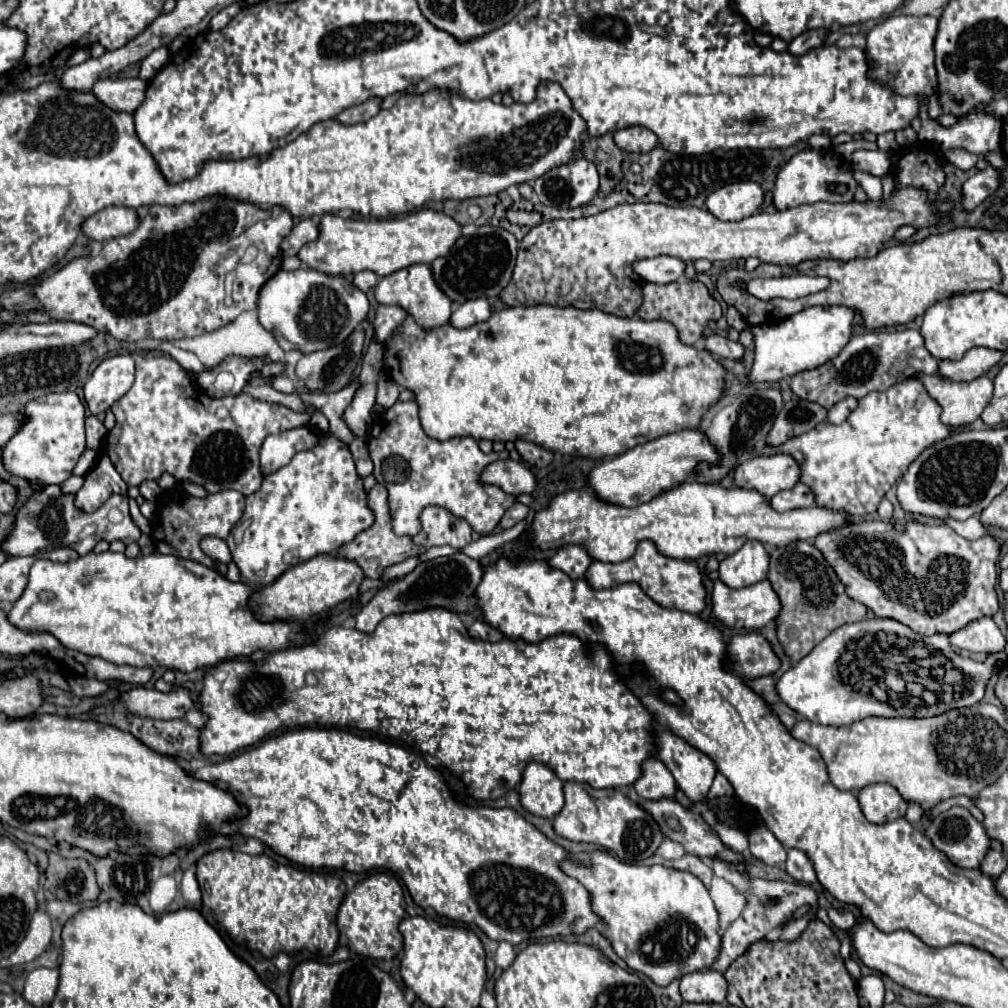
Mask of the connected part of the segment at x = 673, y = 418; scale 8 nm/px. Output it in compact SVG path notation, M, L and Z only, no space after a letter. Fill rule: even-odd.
M515 306L515 308L503 308L499 312L493 312L489 320L475 324L471 328L455 328L451 324L443 324L437 328L423 328L419 326L413 316L407 316L401 326L393 332L393 336L383 344L383 366L391 380L395 380L399 386L411 390L415 394L415 402L419 406L419 418L425 434L435 440L451 440L455 436L471 436L475 440L529 440L535 442L551 452L571 454L571 456L587 456L587 458L605 458L605 456L619 456L627 452L629 448L635 448L637 444L645 444L649 440L655 440L669 432L679 432L685 428L697 428L701 416L719 402L723 380L725 380L725 368L711 358L707 350L697 352L693 346L687 346L679 340L677 330L673 324L665 320L637 320L637 318L617 318L609 316L601 310L577 310L577 308L557 308L557 306Z

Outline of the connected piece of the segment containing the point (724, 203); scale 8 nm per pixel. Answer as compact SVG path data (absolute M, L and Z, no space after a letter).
M755 182L727 184L711 192L705 200L707 210L719 220L743 220L751 216L763 202L763 190Z

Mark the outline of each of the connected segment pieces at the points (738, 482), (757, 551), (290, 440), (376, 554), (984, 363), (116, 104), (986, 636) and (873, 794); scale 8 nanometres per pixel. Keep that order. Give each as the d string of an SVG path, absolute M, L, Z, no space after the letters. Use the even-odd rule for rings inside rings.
M753 456L735 468L735 486L757 490L771 498L799 482L799 468L791 456Z
M747 540L735 554L719 564L719 578L729 588L743 588L767 578L769 552L757 540Z
M309 426L305 428L293 428L285 430L273 436L265 438L265 444L261 446L261 470L263 474L273 474L287 466L295 452L309 450L317 444L321 434L311 430Z
M375 484L369 490L369 508L373 508L373 514L377 516L375 524L371 528L367 528L365 532L357 534L355 540L349 542L347 546L343 546L343 550L337 556L345 556L345 558L357 562L369 578L379 578L385 568L389 568L393 564L399 564L399 562L403 562L403 560L407 560L411 556L419 556L419 554L425 552L425 548L413 544L413 540L409 536L397 536L393 532L389 504L387 504L387 488L383 484Z
M973 348L959 362L943 360L939 364L939 374L955 382L971 382L979 376L985 376L995 364L999 364L1001 358L1003 358L1001 350Z
M105 78L97 80L93 94L113 112L133 114L145 100L147 82L141 78Z
M981 618L975 620L973 624L967 624L965 628L951 634L949 640L957 648L965 648L971 652L985 652L985 654L1005 652L1007 646L1007 640L993 622L993 618Z
M871 784L859 792L859 804L865 818L873 824L893 822L903 818L907 812L907 802L891 784Z

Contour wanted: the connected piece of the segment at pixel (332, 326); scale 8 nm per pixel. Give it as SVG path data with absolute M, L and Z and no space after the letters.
M299 268L291 272L281 270L277 272L277 276L269 280L269 284L261 288L259 322L265 330L273 334L273 338L283 350L299 350L303 354L309 354L309 352L327 350L331 346L337 346L353 334L353 330L367 318L367 312L369 312L367 296L359 288L355 288L345 276L333 278L333 276L325 276L311 268Z

